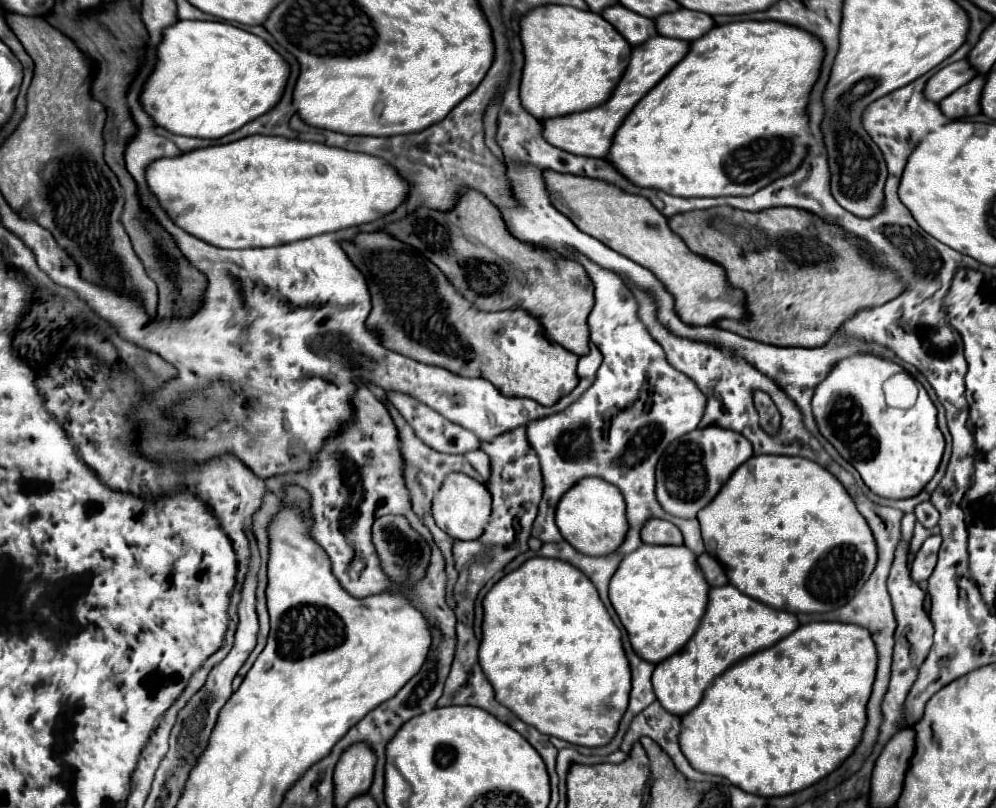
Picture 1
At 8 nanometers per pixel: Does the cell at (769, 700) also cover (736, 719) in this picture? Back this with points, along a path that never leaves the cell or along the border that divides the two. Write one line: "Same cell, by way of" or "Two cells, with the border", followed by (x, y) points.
Same cell, by way of (752, 711)

